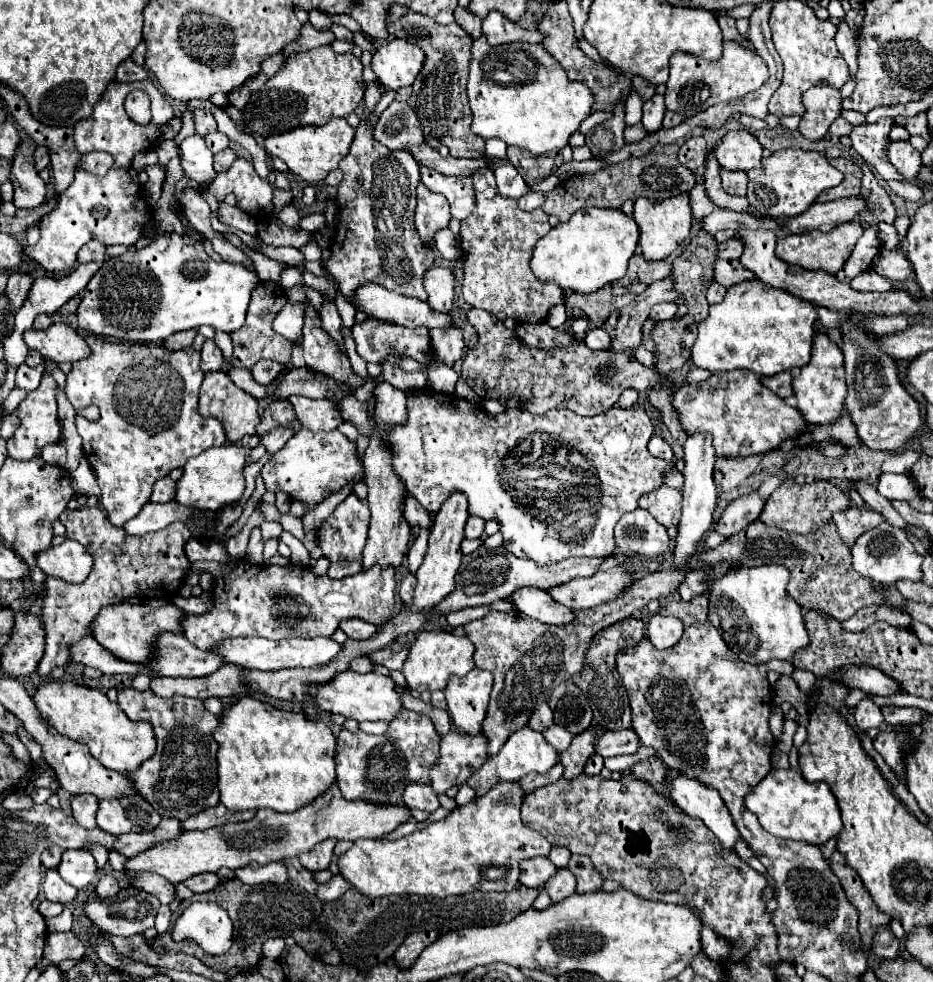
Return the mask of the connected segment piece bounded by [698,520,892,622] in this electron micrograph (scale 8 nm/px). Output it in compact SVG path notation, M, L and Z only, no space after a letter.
M756 520L750 526L746 526L742 532L724 540L720 546L698 554L698 564L702 566L728 564L730 568L762 566L762 564L786 566L790 570L788 594L796 600L796 604L804 610L816 610L840 622L850 618L862 606L870 606L870 604L892 606L872 588L870 580L854 572L850 564L850 550L842 542L832 520L812 534L788 534L782 532L780 528Z

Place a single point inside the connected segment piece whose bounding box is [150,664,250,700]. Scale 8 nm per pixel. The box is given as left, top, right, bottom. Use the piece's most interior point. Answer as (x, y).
(227, 681)

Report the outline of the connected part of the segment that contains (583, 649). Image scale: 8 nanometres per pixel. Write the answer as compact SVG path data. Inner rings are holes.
M690 564L686 572L678 572L678 576L674 576L670 568L672 566L666 566L658 572L650 572L644 578L638 578L632 588L628 588L612 602L588 610L576 610L576 620L568 626L542 624L540 620L522 616L520 612L488 612L484 618L478 618L464 626L466 636L476 646L476 666L488 670L494 676L490 706L482 724L482 734L488 740L488 756L498 754L508 736L528 724L532 710L540 702L548 700L550 692L558 684L570 680L582 670L590 640L594 640L600 630L632 616L632 612L636 610L642 610L650 600L660 600L676 594L678 584L686 580L688 570L696 568L696 564Z

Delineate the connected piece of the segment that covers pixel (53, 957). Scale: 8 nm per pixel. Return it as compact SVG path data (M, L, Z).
M54 932L46 938L46 960L62 962L66 958L84 958L86 944L74 932Z

